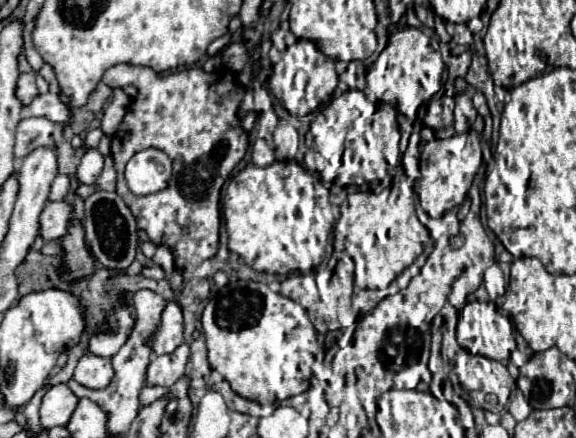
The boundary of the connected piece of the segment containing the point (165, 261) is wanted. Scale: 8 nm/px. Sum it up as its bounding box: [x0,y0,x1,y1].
[152,245,174,279]

